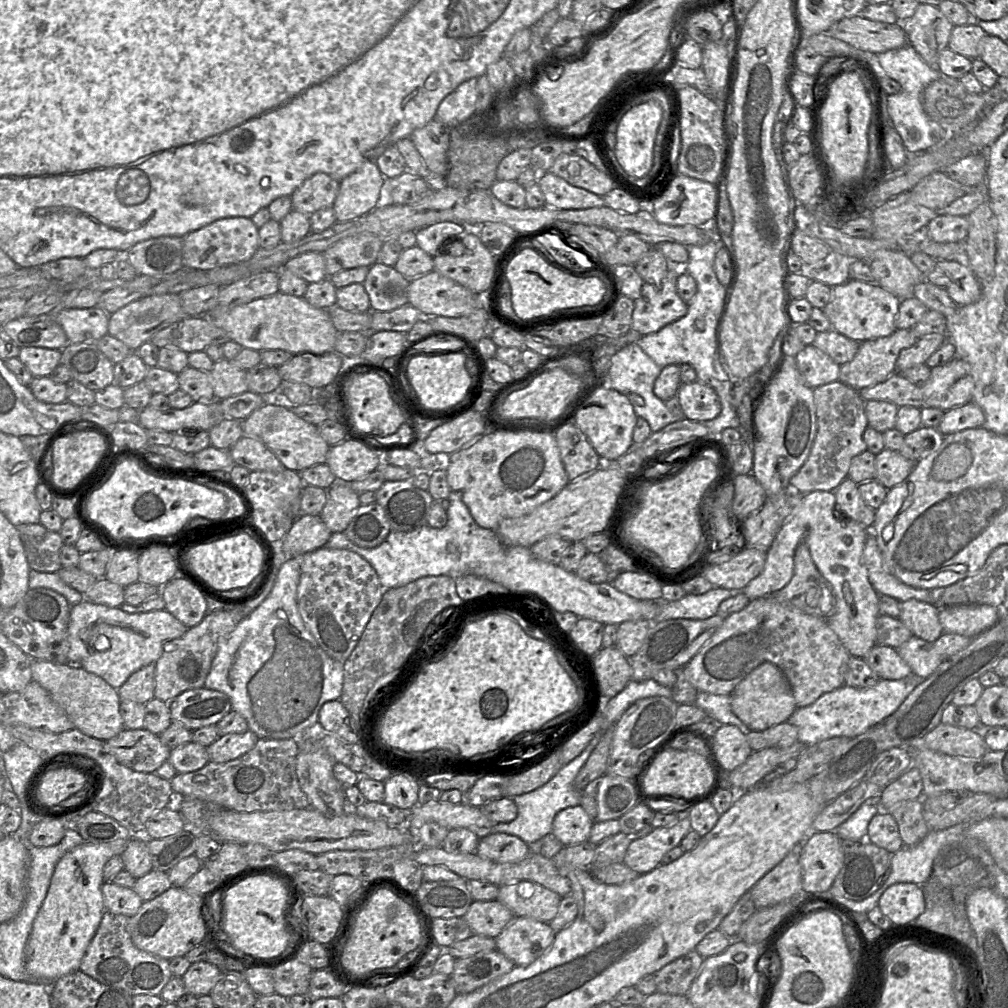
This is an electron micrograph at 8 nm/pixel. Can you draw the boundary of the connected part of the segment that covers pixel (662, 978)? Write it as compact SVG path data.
M693 950L665 965L654 974L657 992L686 995L698 975L703 961L704 958Z

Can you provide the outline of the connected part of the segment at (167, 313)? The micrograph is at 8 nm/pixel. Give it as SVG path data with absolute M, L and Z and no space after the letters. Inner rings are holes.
M179 294L146 295L109 315L107 334L122 341L131 351L137 351L159 331L185 317L189 316L186 316Z

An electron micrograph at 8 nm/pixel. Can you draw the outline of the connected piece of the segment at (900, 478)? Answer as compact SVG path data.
M885 448L875 456L875 480L889 490L905 481L915 464L916 461L904 457L899 451Z

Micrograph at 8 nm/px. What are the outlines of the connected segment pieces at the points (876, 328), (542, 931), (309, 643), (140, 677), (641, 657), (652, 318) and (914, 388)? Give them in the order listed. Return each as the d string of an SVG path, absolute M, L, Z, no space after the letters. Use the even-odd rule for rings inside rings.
M849 279L846 283L831 287L830 301L822 310L833 330L857 342L865 342L887 337L896 331L895 319L900 303L900 298L878 284Z
M515 917L495 938L496 948L517 966L527 966L546 953L556 933L549 923Z
M286 557L278 571L272 591L266 600L252 613L245 617L236 628L219 643L218 651L212 661L210 672L205 680L204 687L225 693L231 702L232 710L241 714L248 723L248 729L258 738L269 739L298 739L306 729L318 728L318 717L321 707L328 701L340 699L344 683L344 663L330 657L317 643L316 639L306 626L298 609L297 590L301 576L299 557Z
M155 663L137 670L117 689L120 700L146 704L154 698Z
M714 615L705 620L671 619L660 623L651 622L651 627L641 648L630 659L632 680L645 681L661 669L678 670L683 668L701 647L722 626L724 618Z
M671 265L660 283L644 282L632 314L631 329L644 336L658 332L684 317L688 304L678 295L676 281L680 268Z
M894 373L886 381L858 392L865 402L883 400L899 408L903 406L925 408L921 387L911 383L899 373Z

